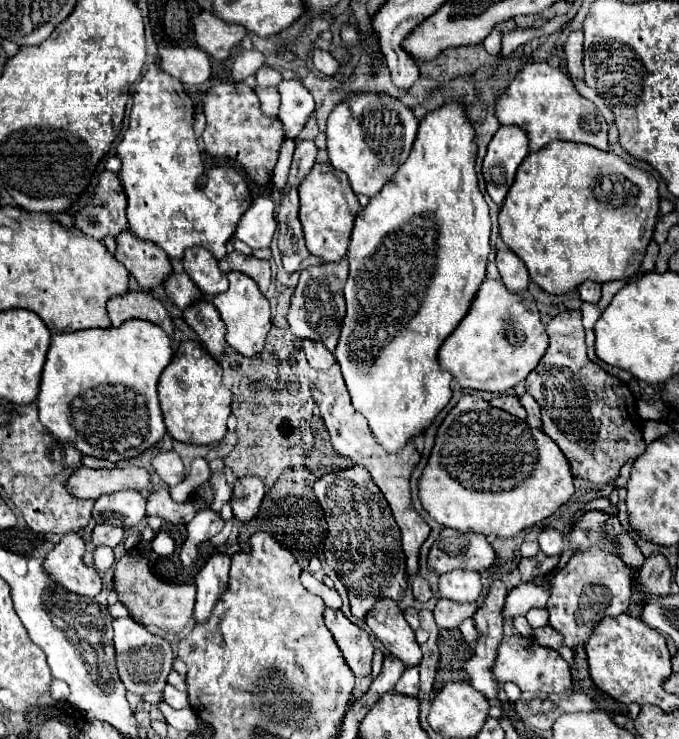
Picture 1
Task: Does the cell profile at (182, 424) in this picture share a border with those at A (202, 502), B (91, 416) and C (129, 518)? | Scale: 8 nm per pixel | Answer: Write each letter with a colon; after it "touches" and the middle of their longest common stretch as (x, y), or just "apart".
A: apart
B: touches (157, 390)
C: apart

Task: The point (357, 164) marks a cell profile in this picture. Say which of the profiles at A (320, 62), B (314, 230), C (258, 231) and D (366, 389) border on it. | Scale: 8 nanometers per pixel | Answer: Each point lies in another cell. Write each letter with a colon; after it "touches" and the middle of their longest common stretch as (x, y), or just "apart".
A: apart
B: touches (343, 174)
C: apart
D: touches (402, 162)

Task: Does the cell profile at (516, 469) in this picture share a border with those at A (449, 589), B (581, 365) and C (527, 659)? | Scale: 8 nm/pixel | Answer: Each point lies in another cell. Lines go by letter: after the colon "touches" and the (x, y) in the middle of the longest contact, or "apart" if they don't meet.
A: apart
B: touches (560, 451)
C: apart

